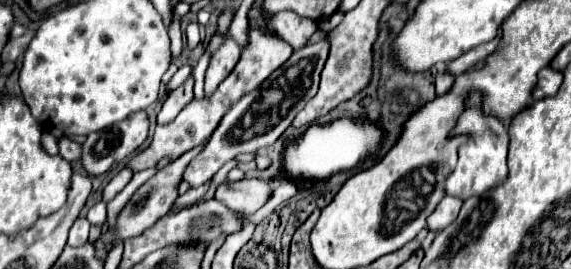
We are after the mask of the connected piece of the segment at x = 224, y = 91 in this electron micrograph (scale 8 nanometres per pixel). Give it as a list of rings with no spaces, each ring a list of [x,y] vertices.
[[[251,29],[249,31],[249,45],[243,49],[235,71],[231,71],[231,75],[217,87],[217,91],[209,99],[207,97],[203,97],[201,101],[193,99],[171,123],[157,125],[155,135],[151,139],[151,145],[147,149],[143,149],[141,153],[137,153],[135,157],[131,157],[127,161],[127,167],[133,173],[139,173],[143,169],[155,167],[163,157],[169,157],[171,161],[175,161],[179,155],[183,155],[189,149],[205,143],[211,137],[211,131],[215,131],[215,127],[219,127],[223,115],[231,109],[231,105],[237,103],[243,95],[251,93],[255,87],[259,87],[273,71],[277,71],[291,57],[291,53],[293,53],[293,49],[285,41],[281,41],[279,37]]]

